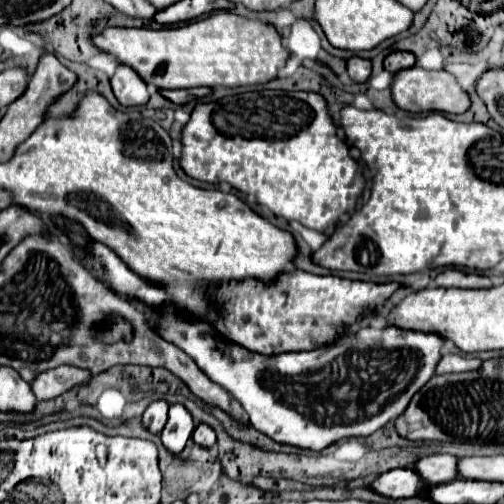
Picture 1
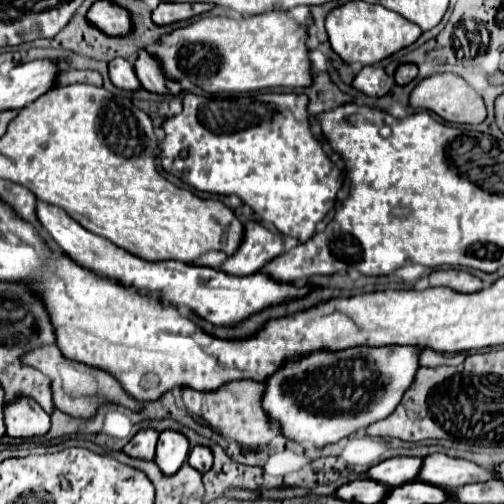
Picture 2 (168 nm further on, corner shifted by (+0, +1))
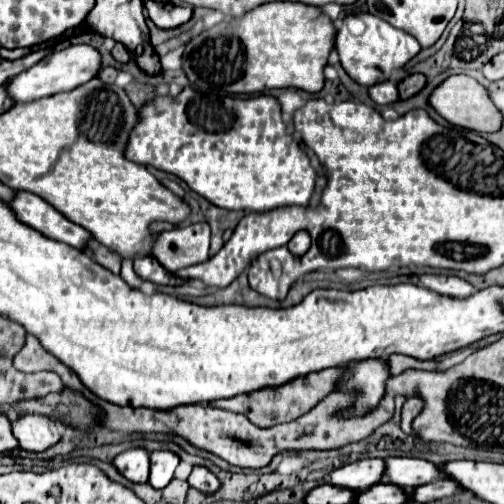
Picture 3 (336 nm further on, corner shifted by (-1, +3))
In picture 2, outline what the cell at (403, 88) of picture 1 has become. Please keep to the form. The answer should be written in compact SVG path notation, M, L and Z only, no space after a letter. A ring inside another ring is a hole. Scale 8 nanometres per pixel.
M435 74L419 82L417 88L411 92L411 106L435 112L451 124L481 124L487 118L483 98L457 74Z

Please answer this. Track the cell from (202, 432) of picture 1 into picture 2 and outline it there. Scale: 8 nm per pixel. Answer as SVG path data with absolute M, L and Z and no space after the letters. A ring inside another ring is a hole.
M205 446L191 448L191 454L189 454L189 466L191 468L205 474L211 470L211 464L213 464L213 454L209 448L205 448Z

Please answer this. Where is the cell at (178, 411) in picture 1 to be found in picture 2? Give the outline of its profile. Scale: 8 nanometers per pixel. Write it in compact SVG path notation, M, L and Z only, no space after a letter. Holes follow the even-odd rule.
M165 430L159 434L155 464L159 466L163 476L173 476L187 460L187 454L189 454L189 442L183 434L175 430Z

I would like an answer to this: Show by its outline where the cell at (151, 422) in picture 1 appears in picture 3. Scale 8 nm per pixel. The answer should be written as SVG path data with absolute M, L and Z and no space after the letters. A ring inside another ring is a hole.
M128 448L114 458L114 466L130 482L146 482L150 472L150 452L146 448Z

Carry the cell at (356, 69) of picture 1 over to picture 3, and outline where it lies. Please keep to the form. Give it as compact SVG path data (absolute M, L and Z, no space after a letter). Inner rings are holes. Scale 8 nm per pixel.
M382 80L374 86L370 86L368 92L376 104L392 104L398 100L398 88L392 80Z

